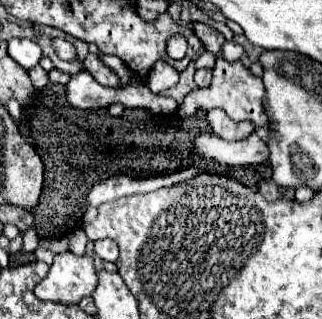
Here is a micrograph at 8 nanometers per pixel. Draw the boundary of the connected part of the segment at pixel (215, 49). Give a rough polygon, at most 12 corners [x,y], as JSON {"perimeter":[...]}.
{"perimeter":[[194,24],[216,56],[208,88],[192,90],[178,118],[222,108],[266,128],[264,84],[242,62],[222,58],[222,34]]}

